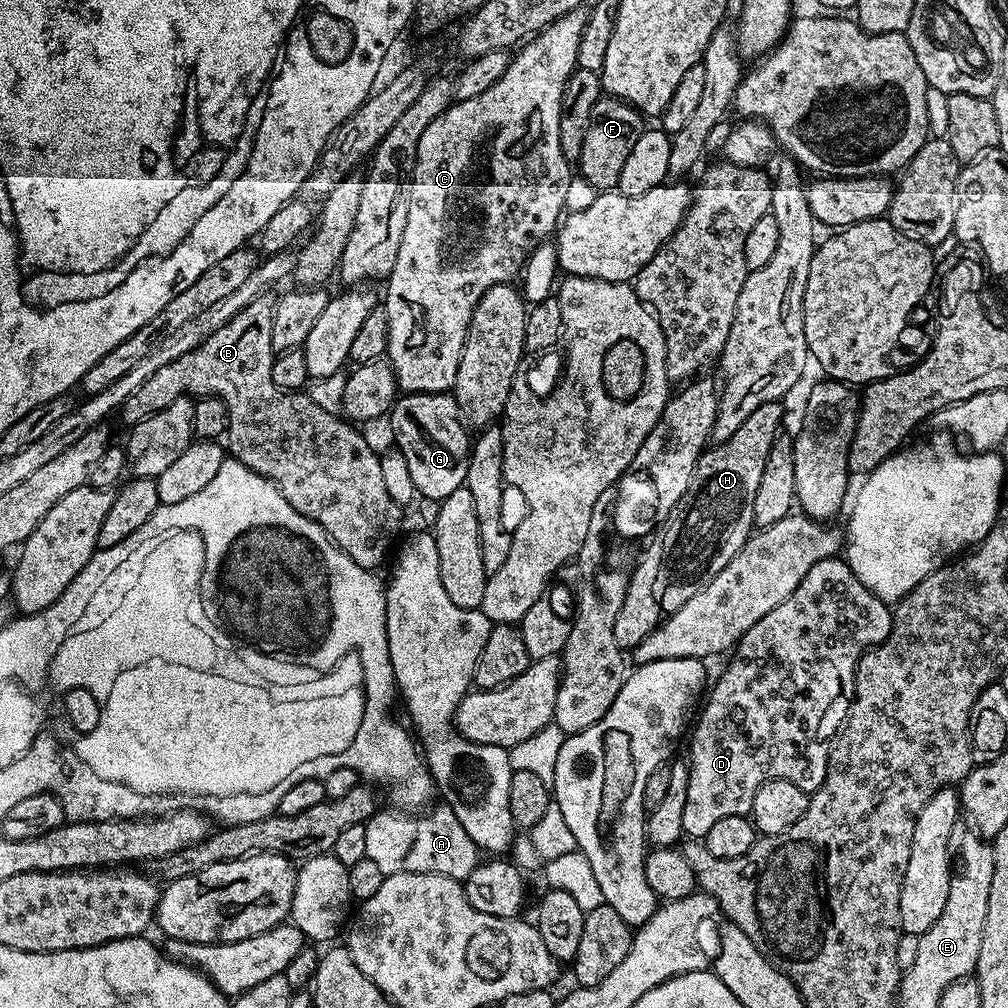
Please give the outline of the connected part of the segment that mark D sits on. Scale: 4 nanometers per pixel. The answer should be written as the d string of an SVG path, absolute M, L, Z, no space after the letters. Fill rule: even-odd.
M833 558L830 560L819 560L814 566L810 566L810 574L802 578L798 590L786 598L766 618L758 618L750 630L741 638L740 643L734 649L736 657L732 660L732 665L721 674L716 680L716 685L707 693L708 705L704 709L701 707L700 721L696 724L696 729L692 732L692 745L688 748L686 763L688 766L688 789L686 790L686 810L682 810L682 826L684 827L684 836L688 838L703 838L706 830L714 826L714 822L719 822L721 818L727 816L748 816L752 810L754 794L760 789L765 780L771 780L773 777L777 780L789 780L794 782L794 786L801 788L803 792L809 794L817 792L826 778L828 769L828 754L830 745L834 737L839 733L842 725L847 721L848 713L852 710L852 702L856 694L856 664L860 657L868 649L878 646L890 634L892 629L893 609L879 600L874 593L850 570L847 560L843 558Z

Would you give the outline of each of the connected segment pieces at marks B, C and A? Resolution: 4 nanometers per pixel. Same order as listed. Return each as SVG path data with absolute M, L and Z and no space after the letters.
M265 294L254 298L254 302L250 302L250 306L246 306L246 310L238 310L238 314L234 314L234 318L230 318L230 322L226 322L226 326L222 326L218 330L214 330L214 334L210 334L210 338L206 338L197 348L190 350L186 354L182 354L182 358L174 358L174 362L168 362L166 366L162 366L162 370L155 372L150 378L146 378L146 382L142 382L142 386L138 386L138 390L134 390L134 394L130 398L126 398L126 402L118 409L118 417L125 426L131 426L142 422L147 416L153 416L158 410L166 410L166 406L170 406L170 402L182 400L185 397L199 398L201 396L217 396L226 406L228 411L228 430L226 433L226 448L230 453L231 459L242 462L242 466L246 466L252 472L264 476L270 482L274 482L274 486L278 486L278 490L282 494L282 498L286 498L286 502L290 502L290 506L294 506L294 510L298 510L298 514L302 514L306 518L310 518L314 522L318 522L318 526L322 526L322 530L331 540L338 545L350 558L354 558L354 562L358 562L358 566L369 570L379 569L379 564L389 556L393 551L392 539L396 536L396 531L400 528L400 512L401 505L398 505L390 498L390 494L386 491L382 479L382 466L377 449L372 449L368 445L368 440L363 436L359 427L353 426L343 415L335 412L328 412L322 406L318 406L318 402L312 400L311 395L297 394L294 392L284 392L278 386L274 386L274 378L270 378L270 370L274 353L272 350L272 335L274 334L274 310L276 309L276 300L271 295Z
M575 8L562 14L553 24L531 37L515 53L517 56L513 55L509 59L507 70L502 74L502 78L498 78L498 82L494 82L494 86L490 86L490 90L478 94L478 98L449 103L448 109L438 118L434 118L434 122L430 122L426 126L426 130L422 130L422 138L418 142L416 165L407 190L408 213L406 214L406 226L402 230L402 246L398 246L398 262L394 262L394 270L388 275L386 281L388 297L385 300L383 297L382 300L382 307L388 311L390 318L386 359L389 366L392 367L393 374L396 375L396 387L401 393L451 393L455 389L458 378L458 362L462 362L462 350L468 337L468 323L474 314L474 306L478 304L478 298L482 298L482 294L486 294L486 290L490 290L490 286L515 281L515 276L517 279L521 275L523 266L532 251L539 244L545 243L557 231L566 212L566 190L569 189L570 182L574 177L573 165L562 154L562 142L558 142L558 122L560 121L560 111L564 105L564 87L569 76L577 69L578 42L582 42L582 30L587 21L588 13L584 8Z
M438 804L421 814L386 810L378 810L366 823L365 856L365 859L377 863L378 870L382 870L385 876L396 873L440 873L462 882L480 863L480 851L477 844L463 829L448 805Z

